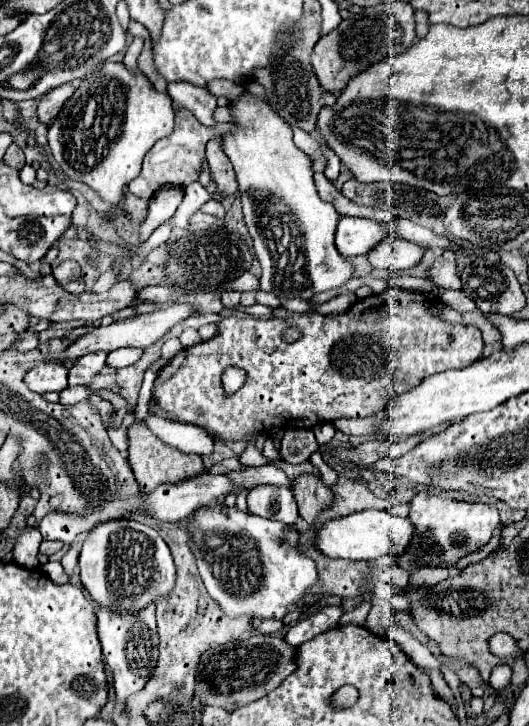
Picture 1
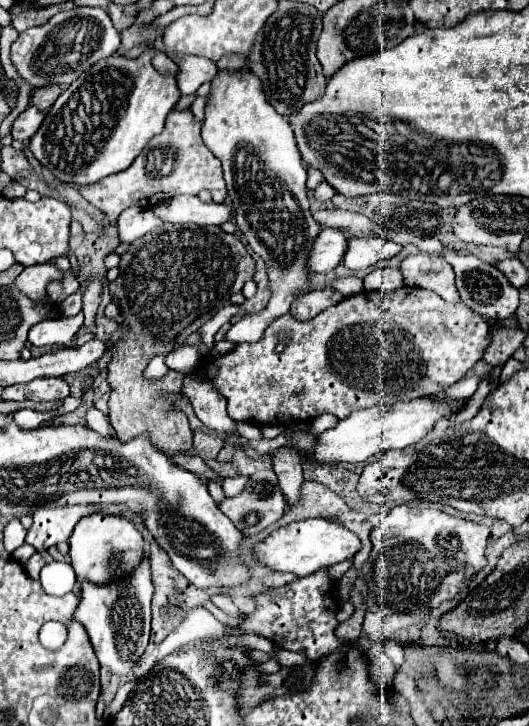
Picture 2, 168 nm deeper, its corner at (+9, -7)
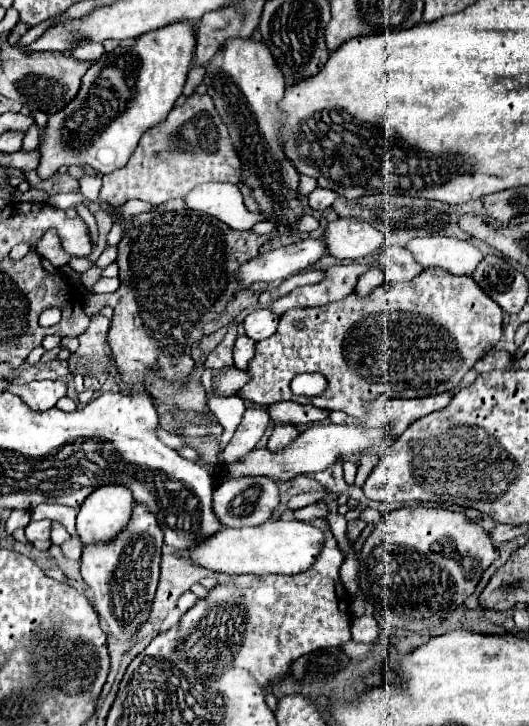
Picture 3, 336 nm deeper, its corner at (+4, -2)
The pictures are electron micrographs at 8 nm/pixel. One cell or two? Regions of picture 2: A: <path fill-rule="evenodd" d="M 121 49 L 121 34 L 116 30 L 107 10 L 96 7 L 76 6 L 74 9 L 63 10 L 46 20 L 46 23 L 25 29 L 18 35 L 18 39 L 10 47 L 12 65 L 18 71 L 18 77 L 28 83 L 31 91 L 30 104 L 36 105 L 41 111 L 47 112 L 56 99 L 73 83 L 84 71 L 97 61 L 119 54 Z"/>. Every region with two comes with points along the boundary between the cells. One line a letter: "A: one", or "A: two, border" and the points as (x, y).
A: two, border (63, 89), (58, 85), (49, 85), (32, 90)

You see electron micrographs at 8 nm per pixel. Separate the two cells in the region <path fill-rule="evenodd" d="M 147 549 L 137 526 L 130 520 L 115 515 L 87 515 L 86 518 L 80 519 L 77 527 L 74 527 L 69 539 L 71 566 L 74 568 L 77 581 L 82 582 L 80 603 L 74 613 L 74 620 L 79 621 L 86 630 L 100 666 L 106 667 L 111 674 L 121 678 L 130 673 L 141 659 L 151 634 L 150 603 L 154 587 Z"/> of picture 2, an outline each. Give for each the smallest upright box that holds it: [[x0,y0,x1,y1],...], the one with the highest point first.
[[69,515,148,586],[74,555,154,678]]

